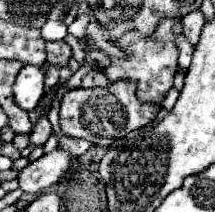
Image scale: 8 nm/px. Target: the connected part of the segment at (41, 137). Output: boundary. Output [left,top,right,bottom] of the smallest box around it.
[30,111,52,147]

